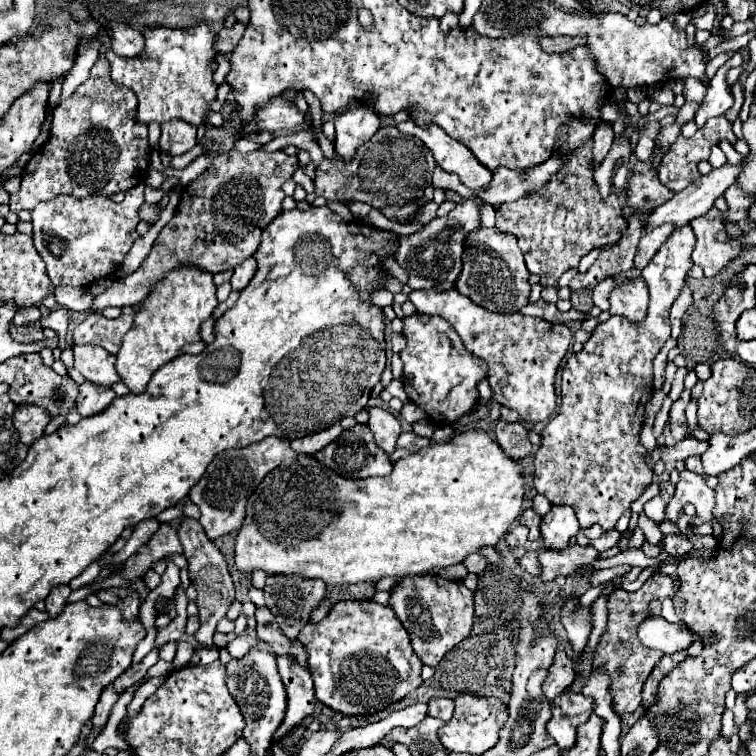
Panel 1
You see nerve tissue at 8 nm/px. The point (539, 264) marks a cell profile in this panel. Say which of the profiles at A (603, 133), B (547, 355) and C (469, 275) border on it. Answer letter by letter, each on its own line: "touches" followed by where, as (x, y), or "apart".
A: touches (592, 148)
B: apart
C: touches (517, 245)

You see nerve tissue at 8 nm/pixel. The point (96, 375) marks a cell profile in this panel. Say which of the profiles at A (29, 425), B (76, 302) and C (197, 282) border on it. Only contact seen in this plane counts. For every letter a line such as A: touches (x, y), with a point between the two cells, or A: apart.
A: apart
B: apart
C: touches (115, 368)

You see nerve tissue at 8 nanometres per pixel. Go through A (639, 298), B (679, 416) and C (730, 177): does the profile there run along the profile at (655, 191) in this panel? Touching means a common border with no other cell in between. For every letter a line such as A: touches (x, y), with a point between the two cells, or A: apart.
A: apart
B: apart
C: touches (660, 205)

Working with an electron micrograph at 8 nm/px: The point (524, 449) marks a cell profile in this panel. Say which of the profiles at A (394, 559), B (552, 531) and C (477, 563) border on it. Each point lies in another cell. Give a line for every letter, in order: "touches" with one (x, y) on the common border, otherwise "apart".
A: touches (503, 449)
B: apart
C: apart

